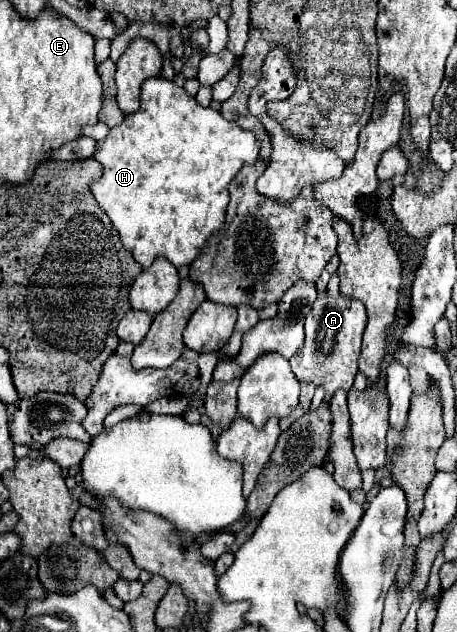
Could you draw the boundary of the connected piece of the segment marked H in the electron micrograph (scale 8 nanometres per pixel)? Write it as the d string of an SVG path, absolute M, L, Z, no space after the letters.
M151 77L147 79L143 85L141 85L141 107L139 111L135 113L129 113L125 115L123 123L117 125L117 127L111 127L109 129L109 135L97 143L97 151L95 151L95 159L101 163L103 167L103 175L101 179L97 179L93 185L91 185L91 193L95 195L99 207L109 215L113 227L117 229L117 233L121 235L121 243L133 253L133 257L147 269L153 259L157 257L165 257L167 261L171 261L175 267L181 267L181 265L189 265L201 251L203 243L207 241L207 237L217 231L225 219L225 209L227 209L227 203L229 203L229 191L227 191L227 185L231 183L233 175L243 167L243 165L249 165L249 163L255 163L259 159L259 149L261 149L261 143L259 139L253 135L253 131L247 131L243 127L239 127L237 123L233 121L227 121L219 115L219 111L211 109L211 107L201 107L195 97L191 97L183 87L177 87L173 81L167 81L163 77Z

